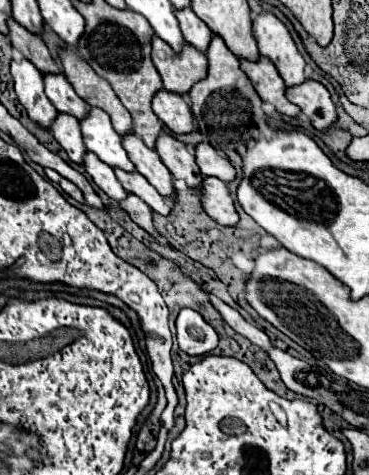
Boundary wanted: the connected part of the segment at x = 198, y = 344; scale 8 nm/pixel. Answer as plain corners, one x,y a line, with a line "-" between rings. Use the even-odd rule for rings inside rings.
182,309
176,319
176,339
184,353
204,355
218,345
216,331
196,309

